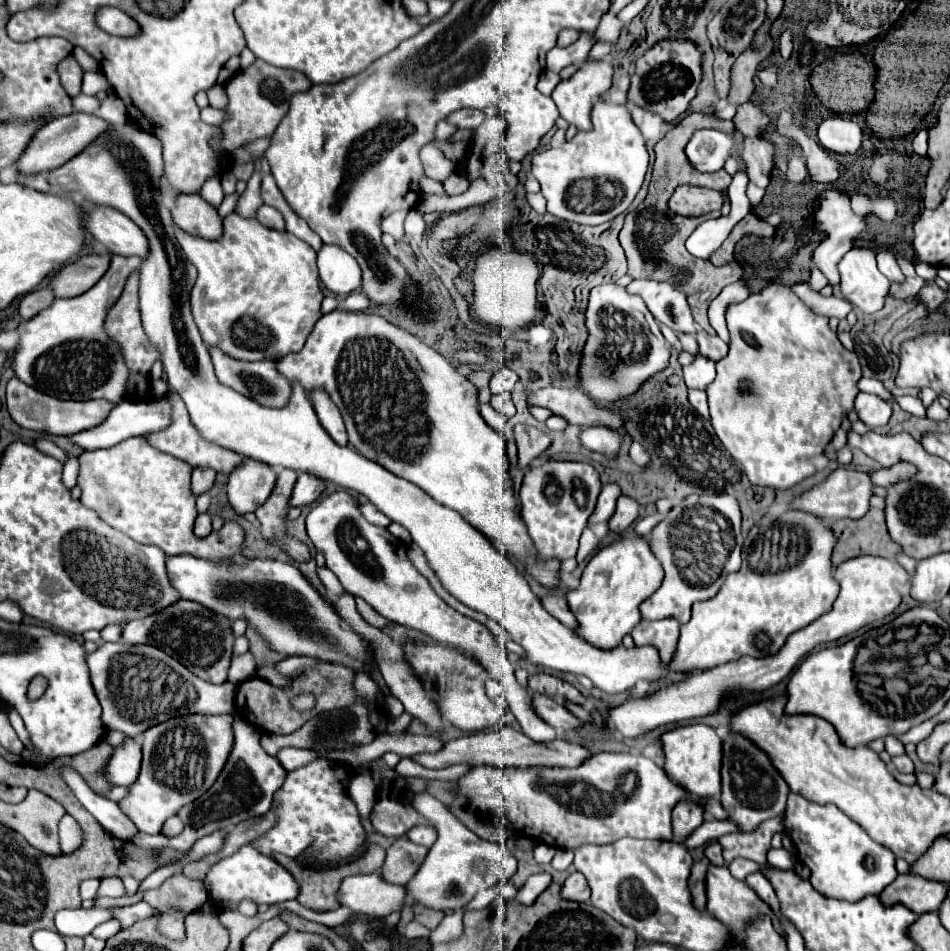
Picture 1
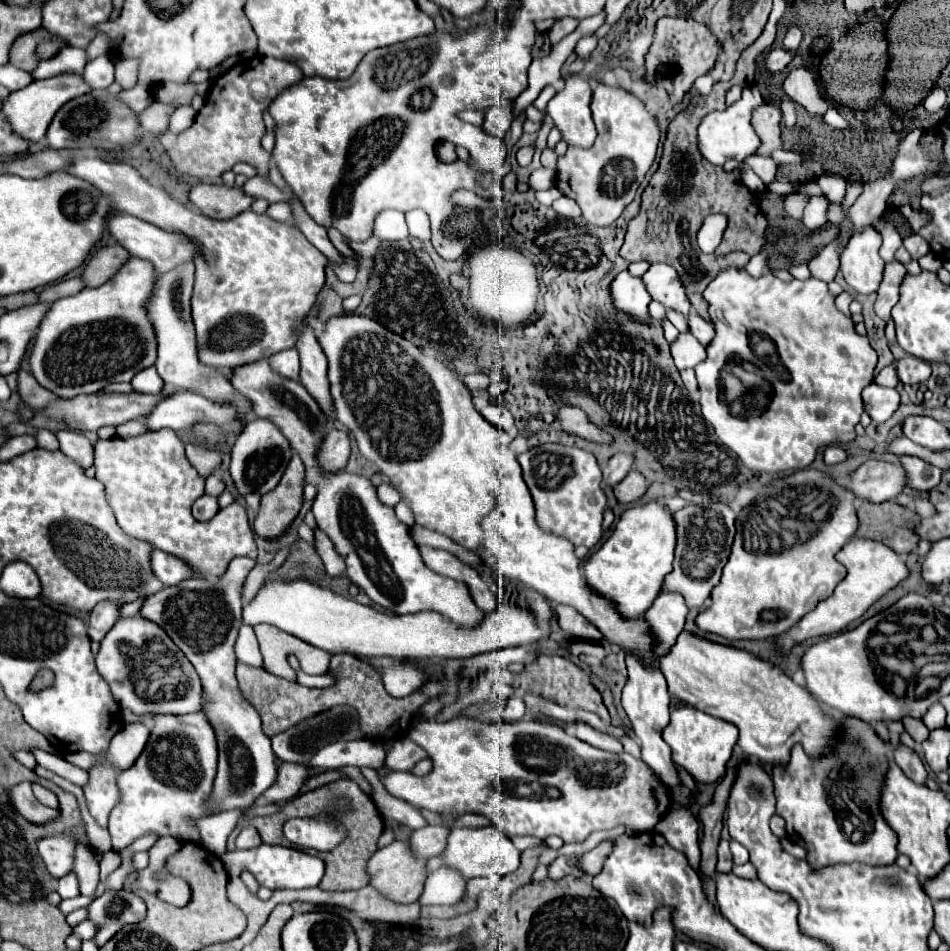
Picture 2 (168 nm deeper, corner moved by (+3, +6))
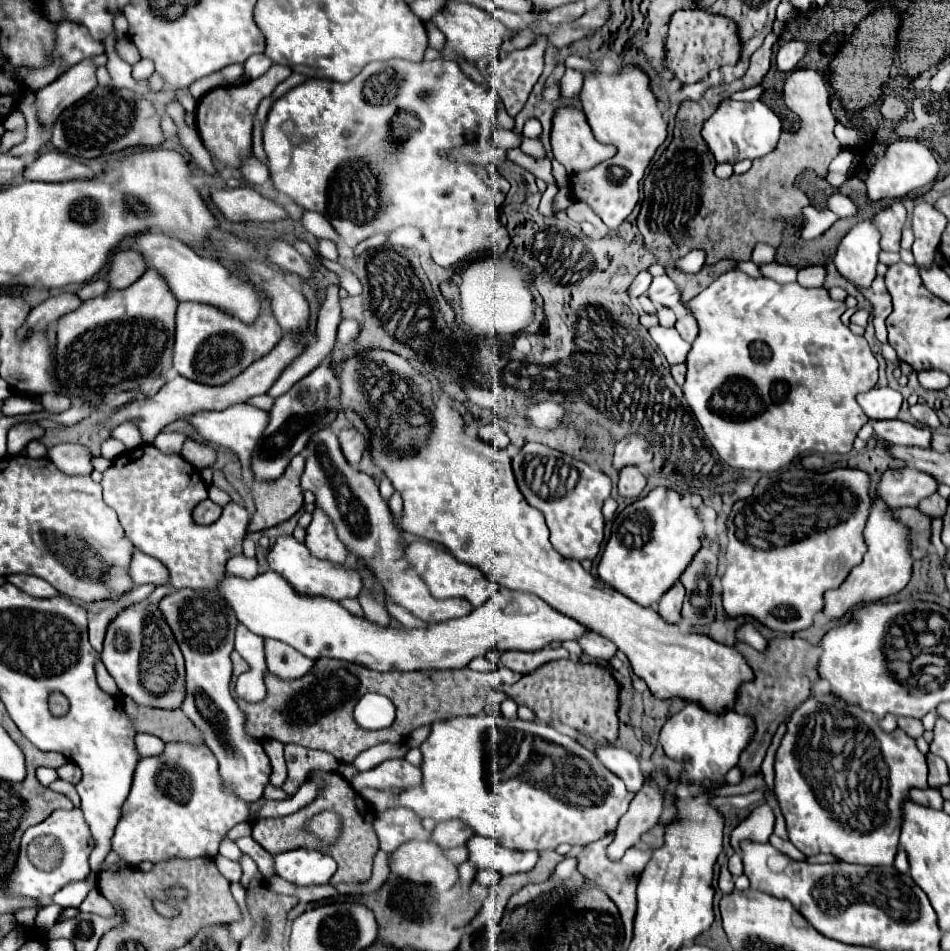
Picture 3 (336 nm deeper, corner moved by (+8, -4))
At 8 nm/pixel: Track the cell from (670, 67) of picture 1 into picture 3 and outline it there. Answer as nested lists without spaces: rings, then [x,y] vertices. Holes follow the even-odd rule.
[[[704,9],[678,11],[670,19],[666,37],[666,65],[674,71],[674,77],[682,83],[696,83],[712,69],[724,65],[736,65],[740,59],[740,37],[736,33],[736,23],[718,13],[708,13]]]

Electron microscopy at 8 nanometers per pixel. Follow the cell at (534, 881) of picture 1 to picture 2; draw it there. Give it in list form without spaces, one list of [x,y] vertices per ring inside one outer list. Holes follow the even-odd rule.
[[[557,857],[549,865],[549,879],[561,879],[561,877],[571,875],[571,873],[577,875],[577,877],[581,877],[581,873],[575,867],[577,867],[577,863],[575,865],[569,865],[569,857]]]

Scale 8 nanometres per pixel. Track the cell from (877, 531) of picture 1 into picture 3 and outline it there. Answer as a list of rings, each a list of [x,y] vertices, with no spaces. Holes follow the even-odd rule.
[[[904,507],[894,511],[910,527],[910,541],[912,541],[912,557],[922,559],[930,547],[930,533],[932,533],[932,517],[924,515],[918,509]]]

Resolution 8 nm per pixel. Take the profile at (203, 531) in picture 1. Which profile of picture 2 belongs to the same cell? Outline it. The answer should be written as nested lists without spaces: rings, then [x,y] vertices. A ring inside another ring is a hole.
[[[203,495],[193,503],[193,517],[197,521],[209,521],[209,519],[213,519],[217,515],[217,511],[219,511],[219,507],[217,507],[215,497]]]

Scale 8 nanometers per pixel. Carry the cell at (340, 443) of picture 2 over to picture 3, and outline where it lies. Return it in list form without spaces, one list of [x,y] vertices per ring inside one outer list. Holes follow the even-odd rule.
[[[348,427],[340,433],[340,445],[342,445],[342,451],[344,451],[348,463],[356,467],[368,447],[368,441],[364,439],[364,435],[358,429]]]

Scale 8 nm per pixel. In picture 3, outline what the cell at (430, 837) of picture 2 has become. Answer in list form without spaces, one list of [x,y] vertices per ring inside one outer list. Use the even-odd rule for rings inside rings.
[[[442,821],[432,831],[432,841],[436,841],[444,849],[452,849],[464,845],[472,835],[472,829],[468,829],[464,821]]]

